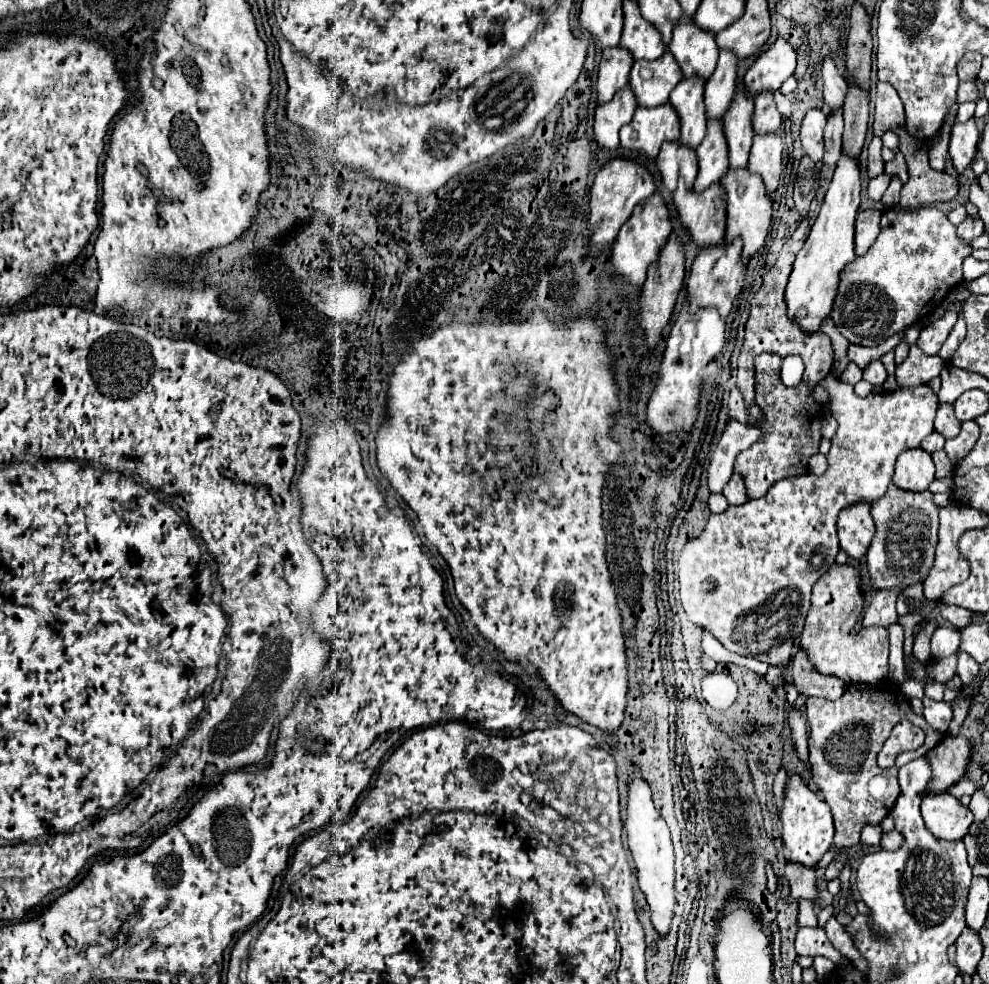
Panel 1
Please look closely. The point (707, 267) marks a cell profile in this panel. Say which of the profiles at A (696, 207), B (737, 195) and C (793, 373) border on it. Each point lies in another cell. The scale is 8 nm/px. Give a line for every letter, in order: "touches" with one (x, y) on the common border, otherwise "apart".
A: touches (710, 245)
B: touches (741, 247)
C: apart

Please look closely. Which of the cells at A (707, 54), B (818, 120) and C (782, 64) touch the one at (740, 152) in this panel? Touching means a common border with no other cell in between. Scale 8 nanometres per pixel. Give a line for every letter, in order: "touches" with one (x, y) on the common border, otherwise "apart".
A: apart
B: apart
C: touches (746, 91)

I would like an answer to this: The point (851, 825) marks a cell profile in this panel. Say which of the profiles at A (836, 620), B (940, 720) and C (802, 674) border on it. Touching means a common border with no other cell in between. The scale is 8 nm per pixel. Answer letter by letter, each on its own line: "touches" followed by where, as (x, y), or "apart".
A: touches (868, 683)
B: touches (931, 726)
C: touches (828, 698)

